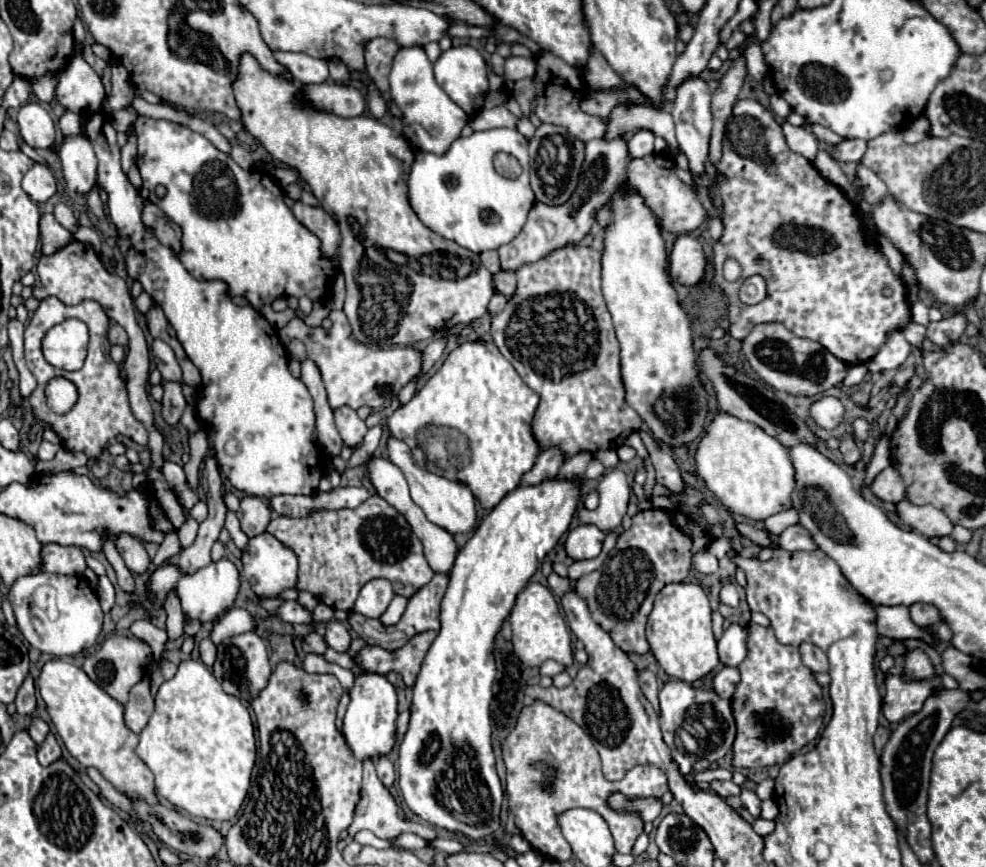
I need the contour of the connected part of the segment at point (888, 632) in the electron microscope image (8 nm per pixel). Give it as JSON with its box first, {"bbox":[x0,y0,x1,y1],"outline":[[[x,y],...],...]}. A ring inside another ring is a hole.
{"bbox":[875,605,933,643],"outline":[[[875,605],[877,611],[877,631],[879,635],[891,637],[891,639],[925,639],[927,643],[933,643],[931,635],[925,635],[923,629],[919,629],[911,615],[909,615],[909,607],[905,605],[897,605],[897,607],[883,607],[883,605]]]}

